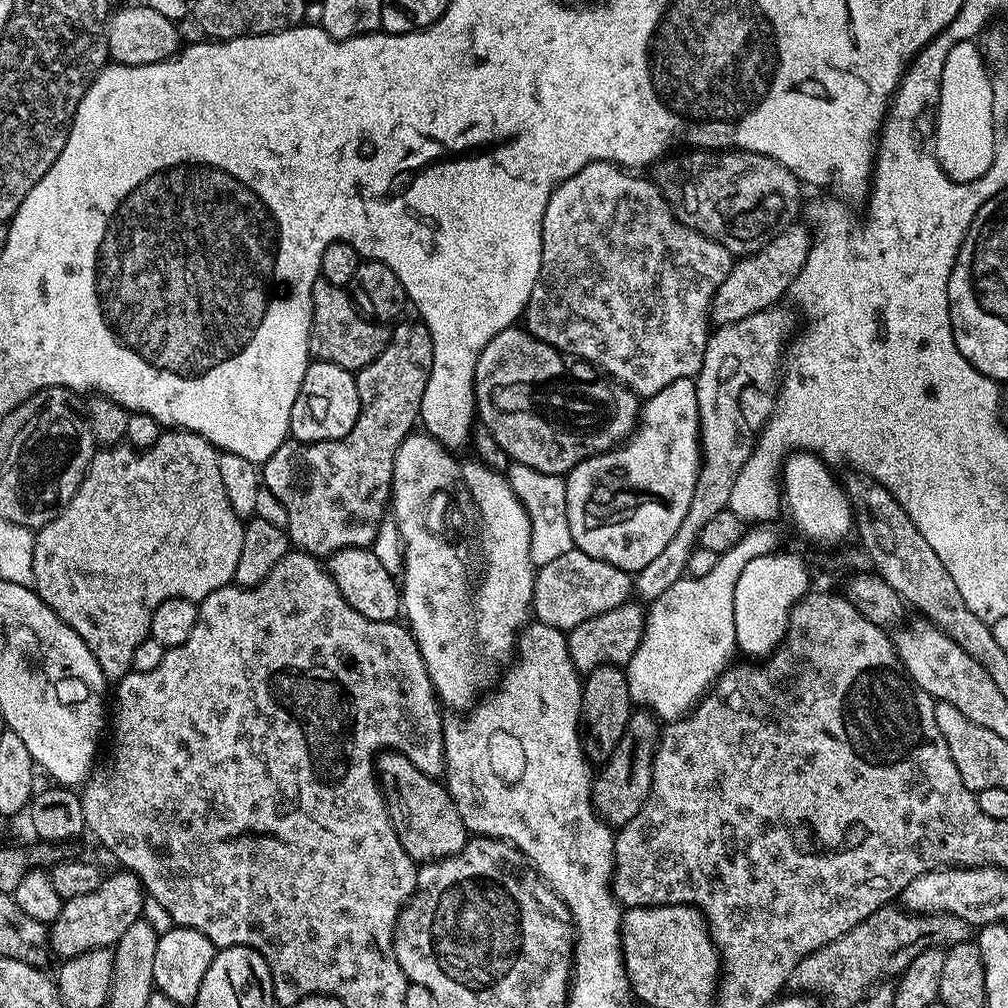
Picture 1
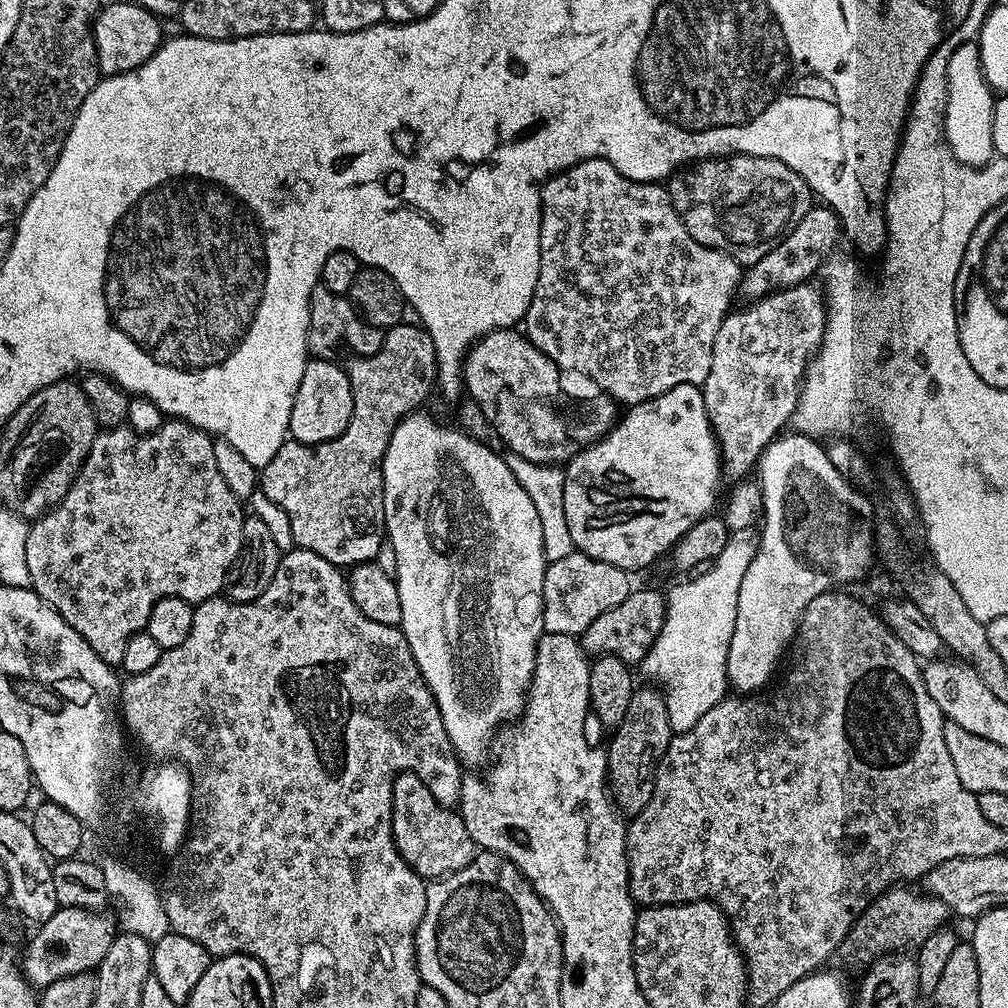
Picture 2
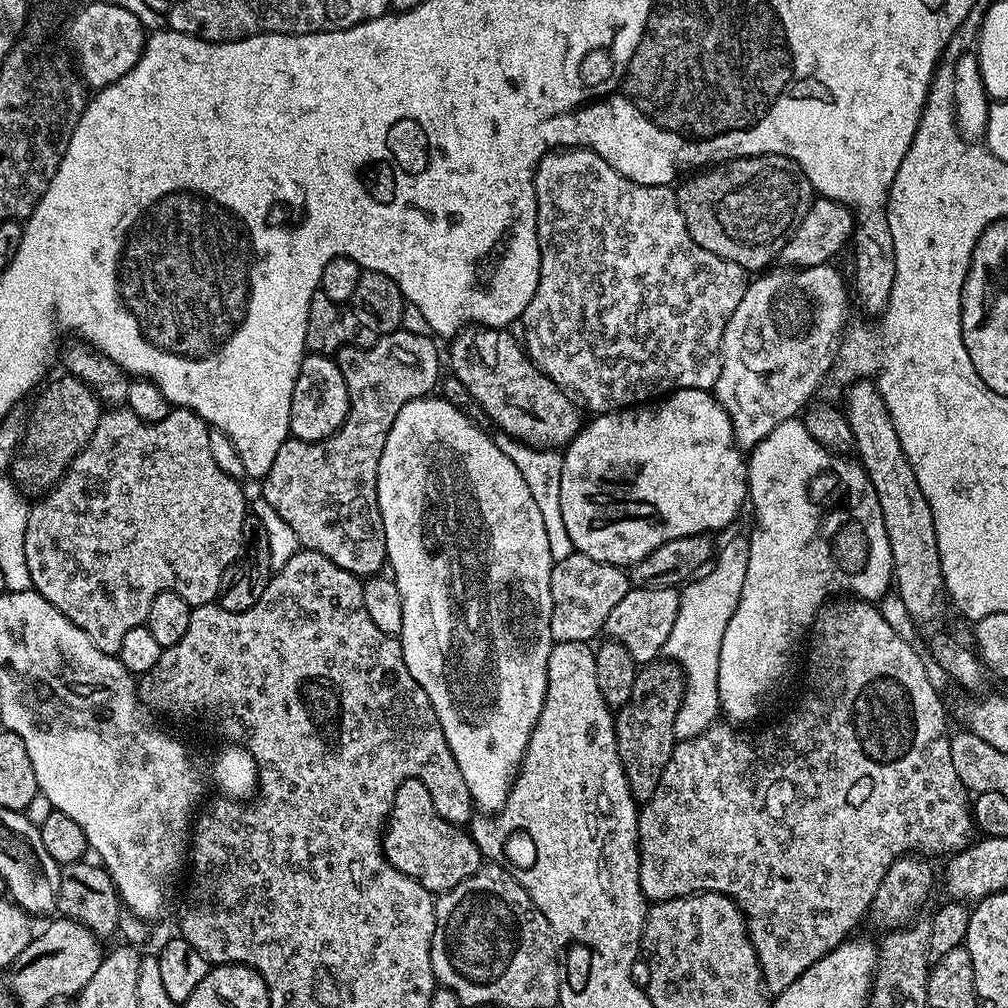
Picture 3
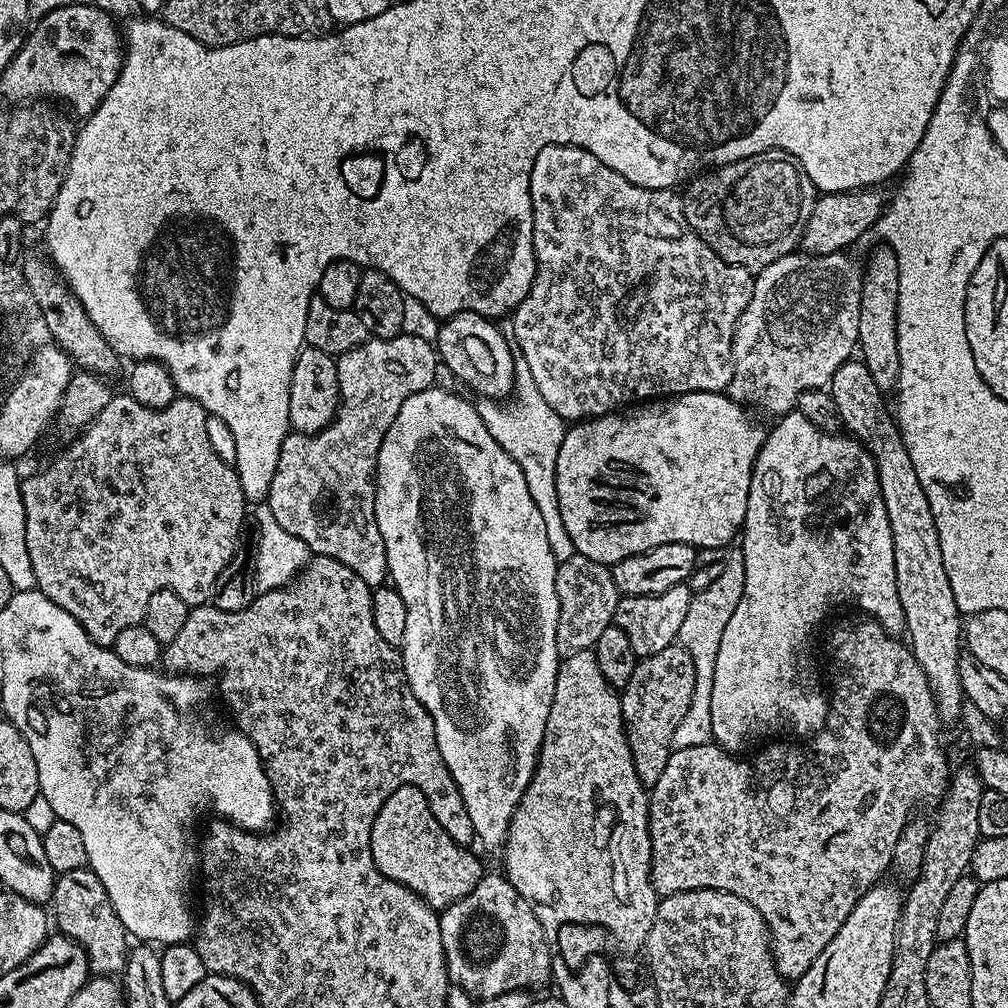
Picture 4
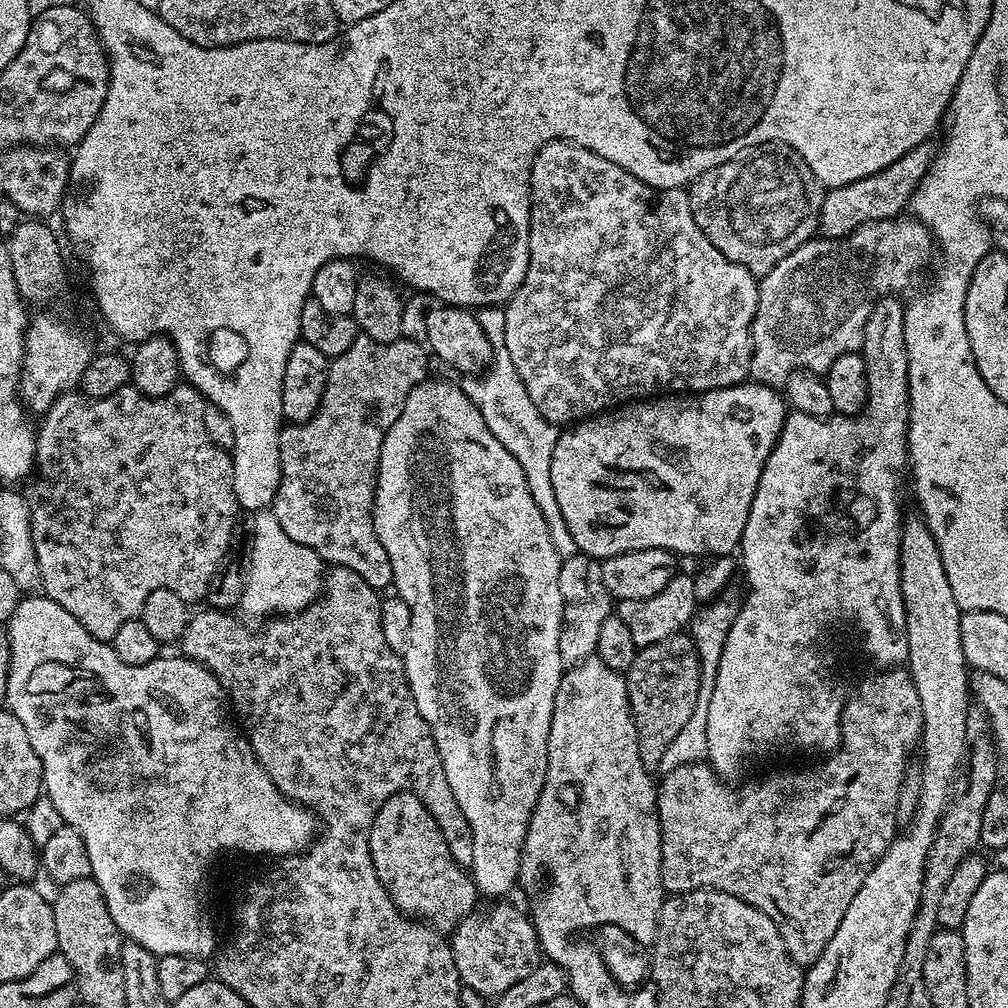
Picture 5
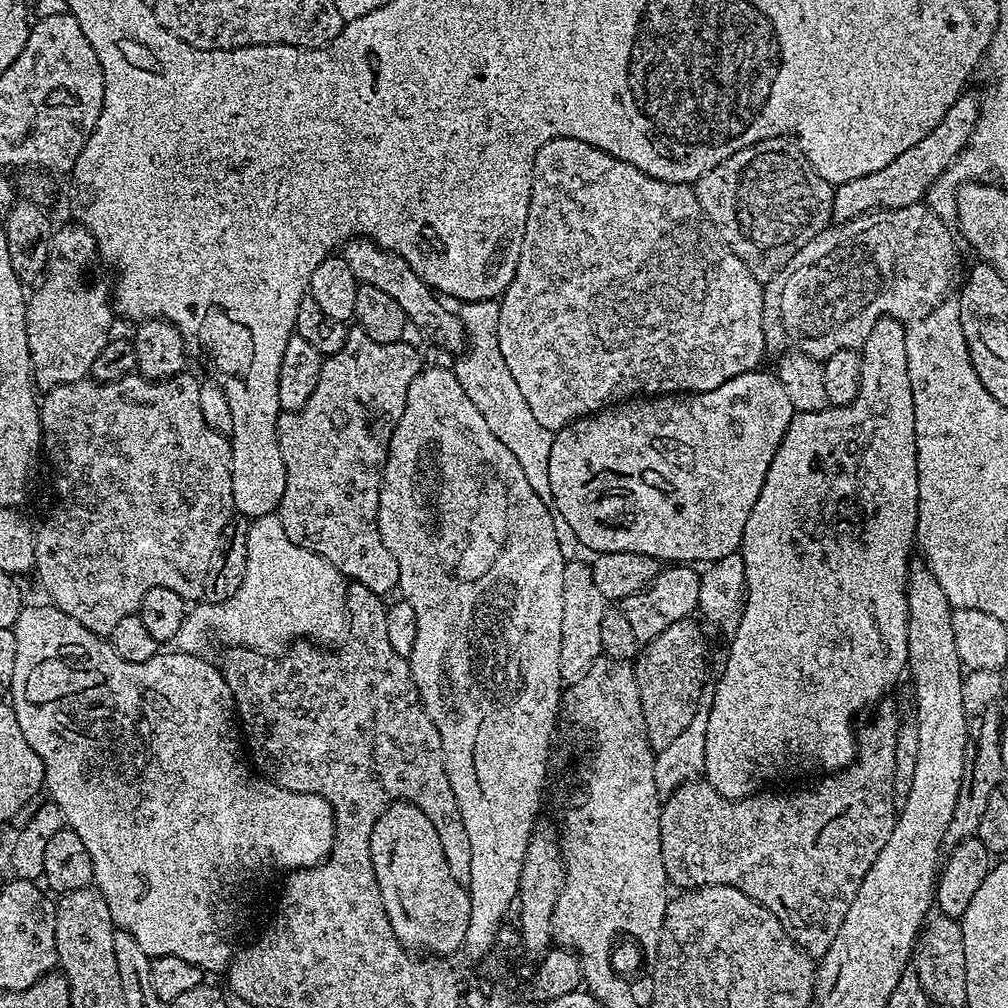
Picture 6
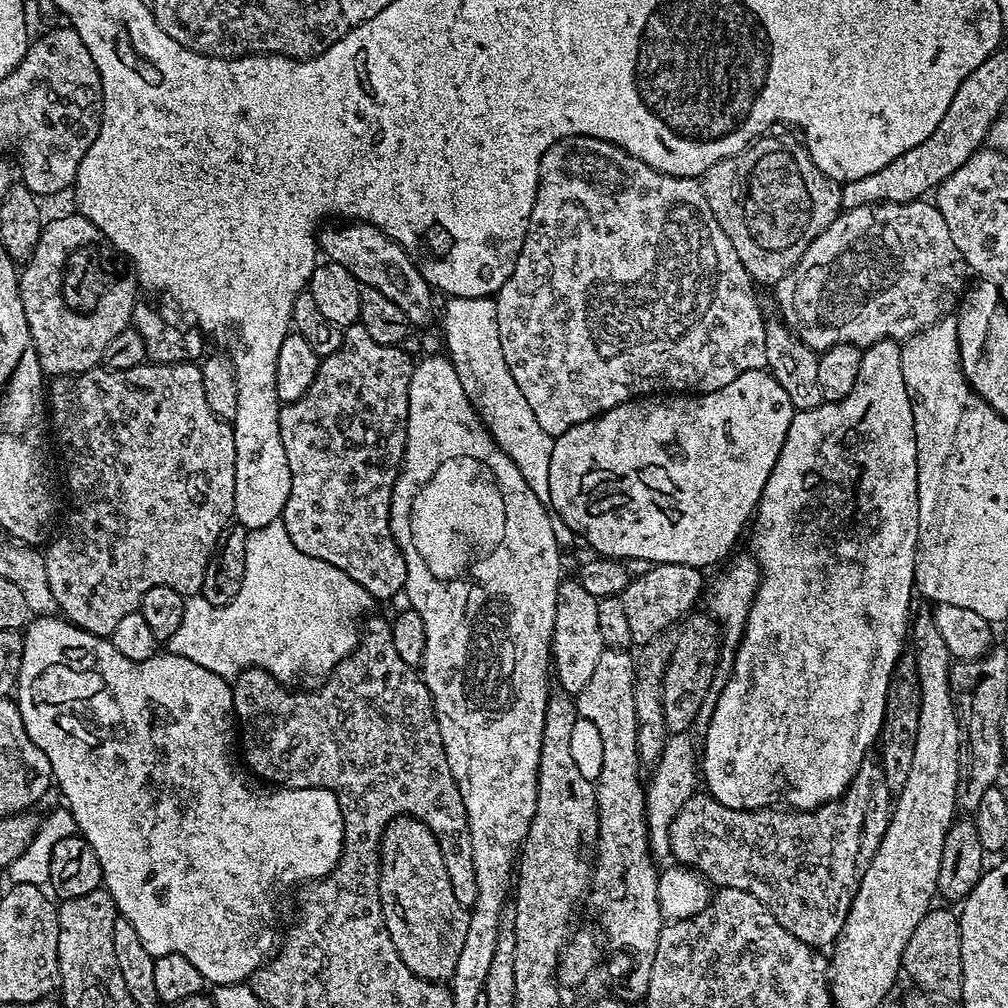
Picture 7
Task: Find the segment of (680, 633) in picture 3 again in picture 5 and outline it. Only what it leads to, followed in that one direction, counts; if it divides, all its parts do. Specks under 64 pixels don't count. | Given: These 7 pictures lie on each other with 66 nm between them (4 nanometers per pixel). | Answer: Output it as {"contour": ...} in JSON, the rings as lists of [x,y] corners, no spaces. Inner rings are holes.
{"contour":[[[732,590],[725,591],[709,603],[701,603],[692,616],[690,635],[696,641],[698,658],[700,659],[700,689],[698,690],[698,706],[694,706],[694,714],[682,726],[678,738],[666,746],[666,754],[659,766],[661,773],[674,770],[678,766],[699,764],[708,755],[706,746],[706,710],[710,710],[710,694],[714,694],[714,678],[718,674],[718,662],[722,658],[722,650],[726,646],[726,638],[730,634],[730,626],[734,626],[736,613],[740,611],[741,601],[736,600]]]}

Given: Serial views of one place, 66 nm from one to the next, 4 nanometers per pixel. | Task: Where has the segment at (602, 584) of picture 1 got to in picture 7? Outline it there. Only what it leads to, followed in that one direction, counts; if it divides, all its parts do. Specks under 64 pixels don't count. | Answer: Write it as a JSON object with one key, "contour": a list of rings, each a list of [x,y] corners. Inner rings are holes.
{"contour":[[[565,579],[560,586],[556,599],[556,617],[554,618],[554,634],[552,635],[551,663],[554,665],[554,680],[561,689],[569,694],[581,692],[594,678],[594,666],[598,666],[598,658],[604,653],[602,634],[598,630],[598,599],[584,590],[575,579]]]}

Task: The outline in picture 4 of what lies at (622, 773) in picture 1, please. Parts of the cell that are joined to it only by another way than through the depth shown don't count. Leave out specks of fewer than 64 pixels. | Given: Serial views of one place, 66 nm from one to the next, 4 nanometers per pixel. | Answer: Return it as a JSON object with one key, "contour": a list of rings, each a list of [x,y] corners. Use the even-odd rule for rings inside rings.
{"contour":[[[677,642],[666,646],[666,650],[658,650],[658,654],[639,657],[634,674],[630,674],[630,682],[626,682],[619,693],[624,733],[630,746],[634,770],[638,770],[638,778],[649,790],[656,785],[658,778],[662,778],[662,770],[666,770],[666,762],[674,750],[674,730],[678,730],[682,718],[686,718],[695,689],[694,658],[690,658],[687,650]]]}

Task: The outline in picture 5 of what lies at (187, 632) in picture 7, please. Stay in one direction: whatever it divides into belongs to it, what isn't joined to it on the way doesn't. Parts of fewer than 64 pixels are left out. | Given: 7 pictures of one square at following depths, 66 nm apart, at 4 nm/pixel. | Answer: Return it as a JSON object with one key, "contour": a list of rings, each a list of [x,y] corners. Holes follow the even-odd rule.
{"contour":[[[270,510],[255,513],[251,520],[252,557],[246,563],[244,593],[238,605],[239,611],[244,611],[245,617],[268,618],[273,614],[291,614],[308,607],[321,595],[326,575],[325,561],[314,550],[294,542],[294,538],[290,538],[290,534],[278,526],[278,518]]]}

